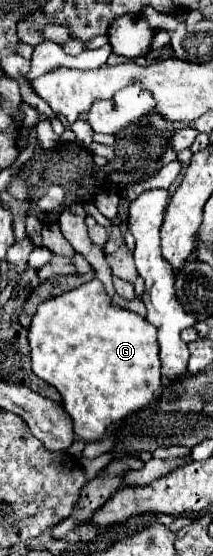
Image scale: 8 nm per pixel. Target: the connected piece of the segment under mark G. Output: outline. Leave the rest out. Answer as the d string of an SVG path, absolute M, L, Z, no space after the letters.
M98 279L40 303L28 329L28 341L32 349L32 371L58 389L64 409L72 417L74 433L84 441L102 439L108 425L118 423L132 411L148 405L160 389L156 329L144 317L118 307L106 295Z

